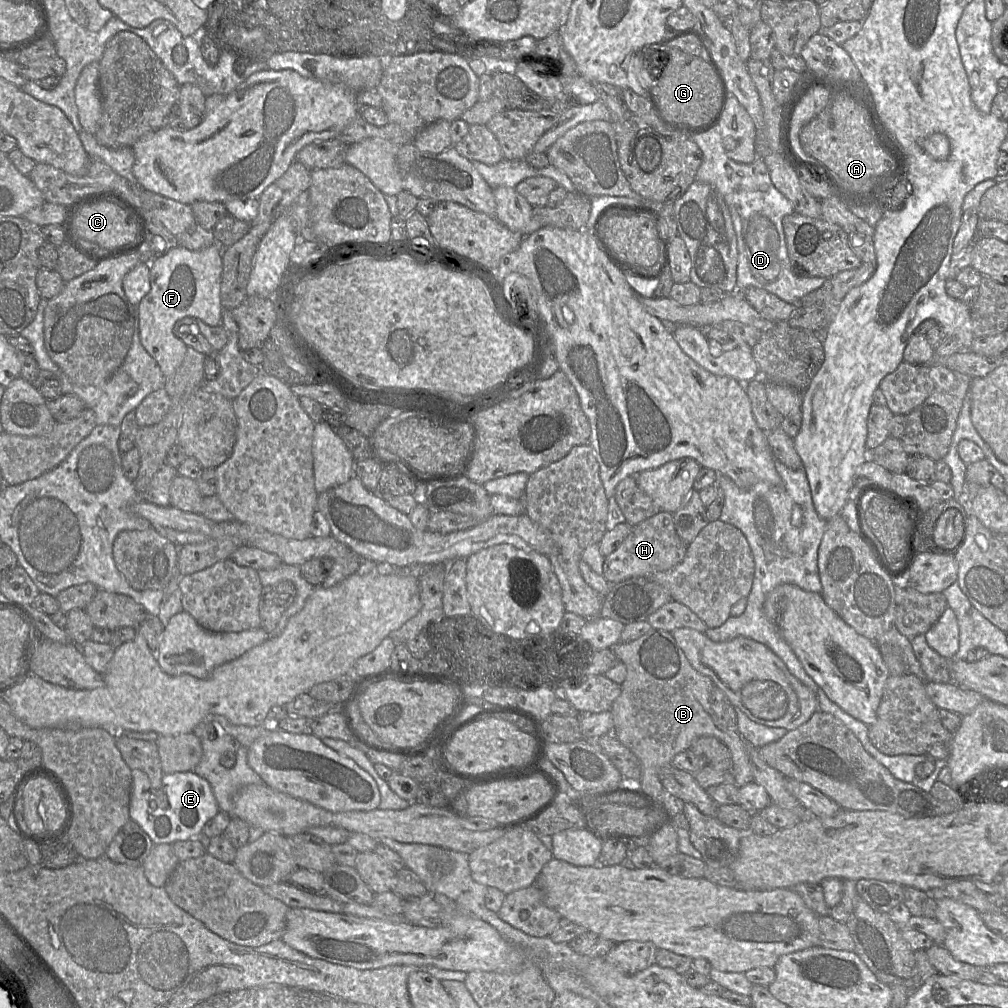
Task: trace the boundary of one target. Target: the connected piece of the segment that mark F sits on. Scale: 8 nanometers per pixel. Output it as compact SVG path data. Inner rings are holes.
M217 243L198 251L178 245L150 262L151 289L138 304L139 331L143 347L155 359L165 377L170 377L177 371L187 352L188 346L174 334L174 325L177 321L184 318L199 318L209 326L222 324L222 251L223 248Z

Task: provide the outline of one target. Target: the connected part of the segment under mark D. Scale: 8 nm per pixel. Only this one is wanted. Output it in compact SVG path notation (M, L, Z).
M719 125L691 137L703 154L703 160L695 179L714 187L724 198L731 214L738 247L737 291L741 292L749 286L754 286L762 288L788 303L798 304L803 296L820 288L826 278L800 276L791 267L782 220L784 216L795 210L789 199L775 187L763 159L757 157L752 163L745 164L729 158L722 143Z

